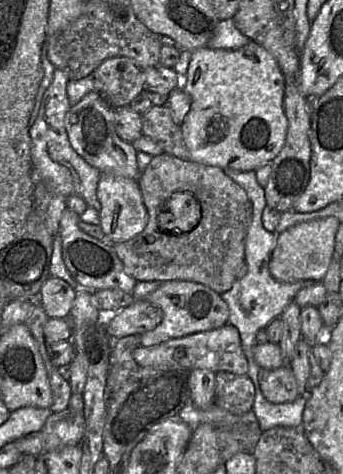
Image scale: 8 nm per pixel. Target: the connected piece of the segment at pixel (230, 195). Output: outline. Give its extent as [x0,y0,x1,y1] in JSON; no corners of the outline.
[112,153,253,294]

